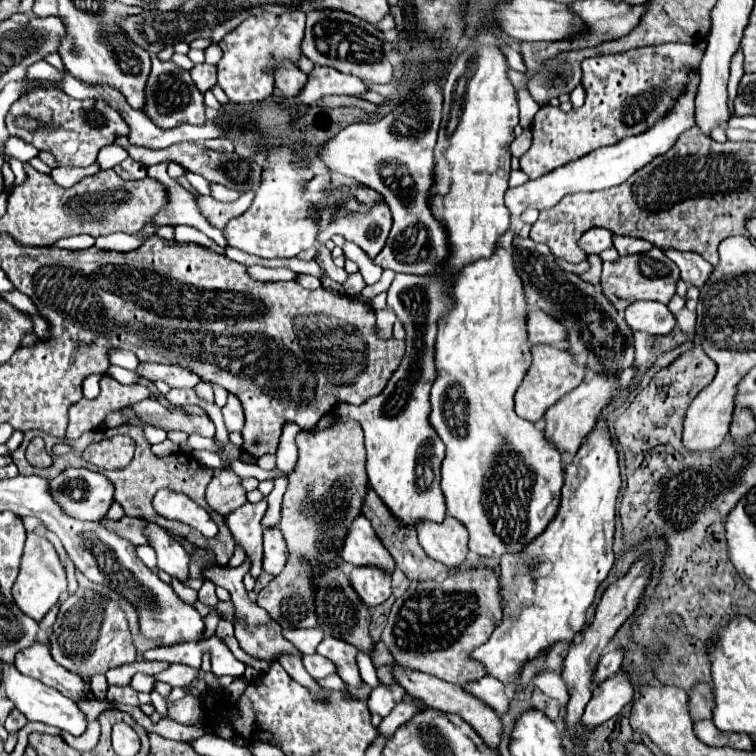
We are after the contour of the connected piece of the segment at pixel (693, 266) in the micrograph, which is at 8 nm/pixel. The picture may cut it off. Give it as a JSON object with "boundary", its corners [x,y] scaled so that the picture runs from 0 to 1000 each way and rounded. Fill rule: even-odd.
{"boundary":[[[882,331],[880,333],[901,357],[901,368],[914,376],[927,381],[935,370],[938,362],[943,360],[943,352],[938,347],[933,347],[925,336],[919,333],[896,333],[896,331]]]}

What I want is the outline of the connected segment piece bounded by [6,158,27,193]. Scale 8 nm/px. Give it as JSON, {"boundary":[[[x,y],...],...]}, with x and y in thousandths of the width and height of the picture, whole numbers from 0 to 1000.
{"boundary":[[[13,209],[13,212],[11,214],[15,220],[15,224],[20,233],[19,242],[15,246],[12,246],[11,249],[8,249],[8,254],[13,255],[15,253],[12,253],[12,251],[16,251],[19,247],[29,243],[33,239],[36,233],[30,224],[29,214],[22,213],[22,210],[20,210],[20,209]]]}

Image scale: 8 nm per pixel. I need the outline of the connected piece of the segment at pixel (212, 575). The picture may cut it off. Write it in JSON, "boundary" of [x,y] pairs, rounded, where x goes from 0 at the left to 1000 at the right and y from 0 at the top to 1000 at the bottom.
{"boundary":[[[313,749],[313,751],[300,751],[300,754],[274,754],[271,757],[271,765],[276,765],[282,772],[303,780],[306,786],[306,796],[311,802],[311,844],[316,849],[316,854],[335,870],[343,870],[343,873],[351,873],[351,876],[358,876],[364,873],[366,865],[393,865],[398,868],[398,862],[374,841],[374,831],[366,828],[366,823],[361,823],[361,817],[345,804],[340,802],[337,796],[329,794],[327,788],[327,780],[321,775],[321,762],[327,757],[321,754],[321,749]]]}

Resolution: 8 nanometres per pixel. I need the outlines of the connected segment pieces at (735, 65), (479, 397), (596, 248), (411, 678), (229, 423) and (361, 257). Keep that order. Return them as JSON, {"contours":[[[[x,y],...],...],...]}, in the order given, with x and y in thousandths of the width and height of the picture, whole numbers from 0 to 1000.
{"contours":[[[[975,66],[975,71],[970,71],[970,82],[967,82],[967,101],[964,101],[964,143],[970,148],[970,132],[975,124],[975,111],[983,101],[983,69]]],[[[673,304],[660,317],[663,325],[652,341],[626,347],[599,370],[602,405],[583,421],[578,439],[578,503],[570,513],[573,542],[567,550],[570,563],[591,590],[583,616],[583,648],[591,677],[618,696],[623,730],[657,741],[665,733],[684,733],[694,728],[697,717],[705,717],[710,706],[721,704],[721,696],[726,696],[726,690],[737,683],[745,646],[745,616],[737,593],[721,585],[721,577],[705,558],[687,553],[679,542],[679,521],[702,484],[702,458],[694,450],[697,407],[692,373],[687,370],[676,344],[676,317],[679,307]]],[[[784,302],[784,304],[776,304],[766,315],[763,325],[769,325],[776,339],[779,336],[795,336],[798,331],[811,325],[811,310],[806,304],[800,304],[800,302]]],[[[520,878],[520,894],[525,899],[525,905],[530,905],[544,921],[549,923],[557,923],[565,934],[570,937],[578,937],[578,939],[586,939],[586,942],[599,942],[604,947],[610,947],[615,955],[620,955],[628,968],[649,987],[649,989],[657,989],[660,984],[660,974],[663,974],[663,952],[660,947],[652,942],[652,937],[647,937],[642,929],[636,929],[634,923],[612,915],[610,907],[599,907],[578,894],[567,894],[562,889],[554,889],[554,886],[536,886],[536,881],[525,881]]],[[[303,521],[300,534],[295,537],[295,553],[298,553],[298,563],[303,571],[321,569],[321,540],[319,540],[319,532],[308,521]]],[[[456,320],[454,333],[456,333],[459,341],[464,341],[464,344],[475,352],[475,360],[480,362],[480,370],[483,370],[485,376],[496,376],[496,373],[501,373],[507,357],[504,357],[499,349],[493,349],[493,344],[491,344],[491,341],[488,341],[472,323],[467,323],[467,320]]]]}

